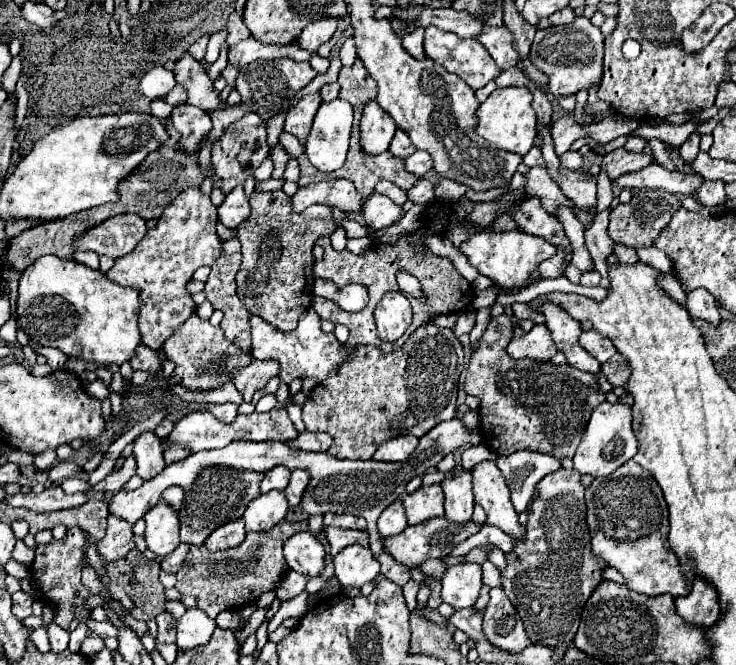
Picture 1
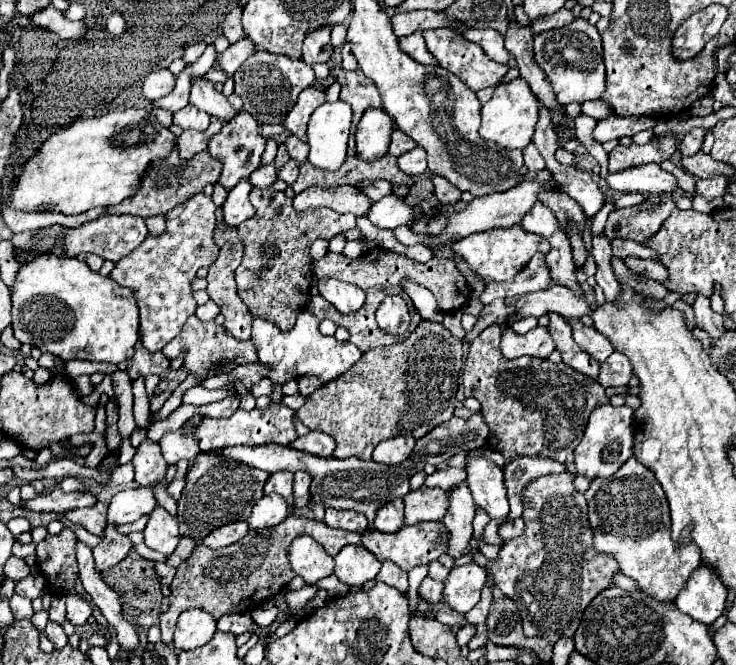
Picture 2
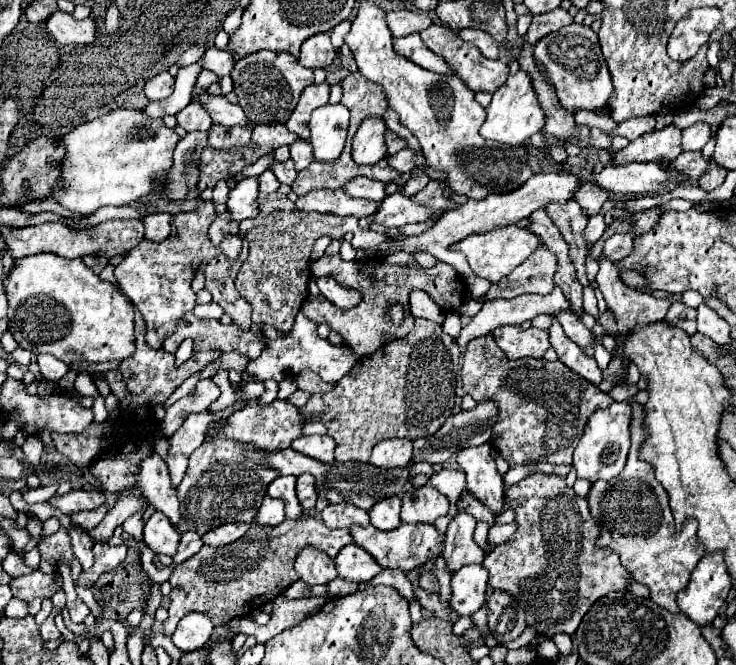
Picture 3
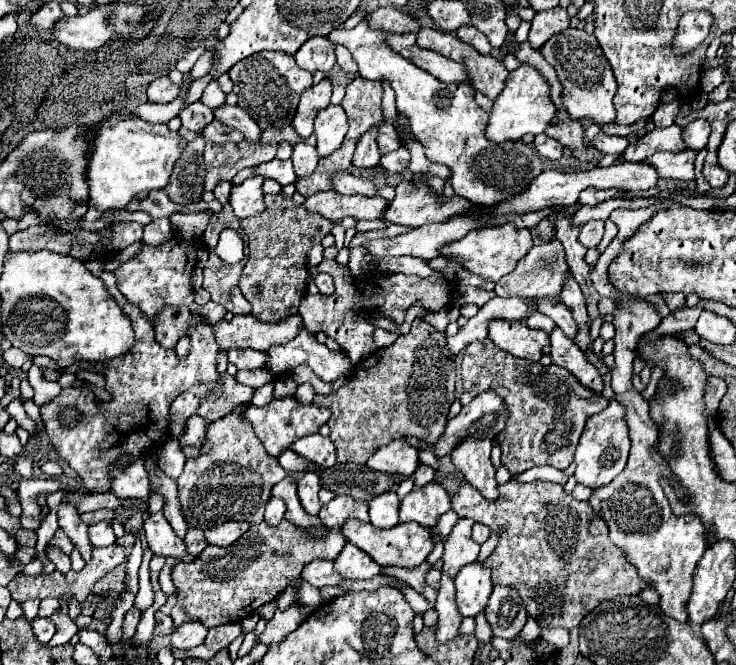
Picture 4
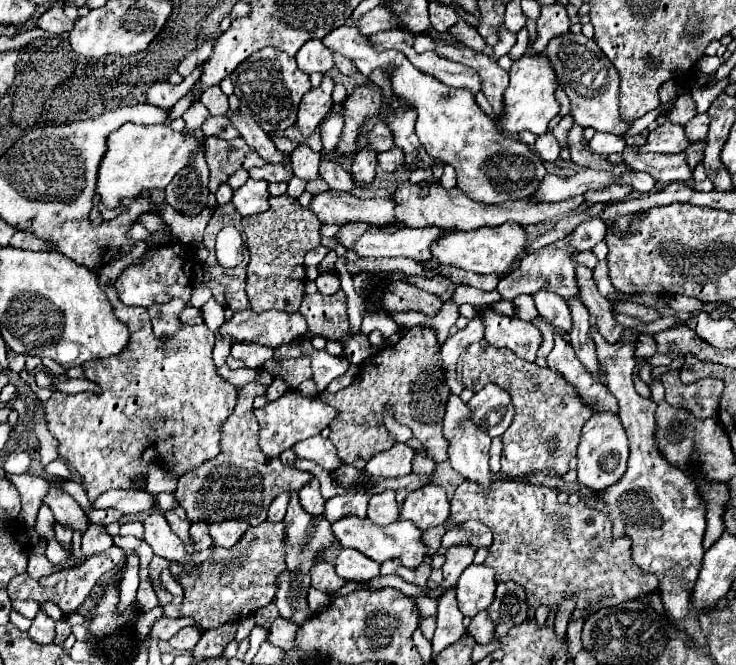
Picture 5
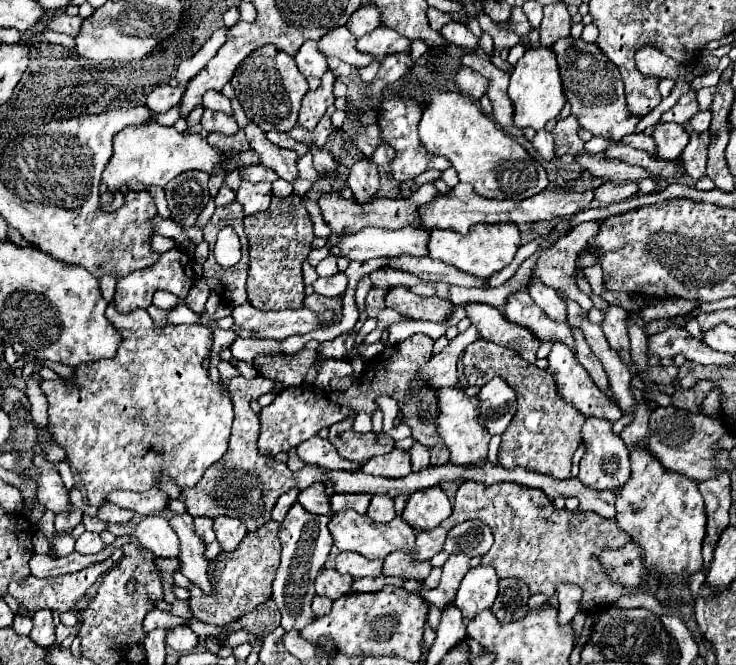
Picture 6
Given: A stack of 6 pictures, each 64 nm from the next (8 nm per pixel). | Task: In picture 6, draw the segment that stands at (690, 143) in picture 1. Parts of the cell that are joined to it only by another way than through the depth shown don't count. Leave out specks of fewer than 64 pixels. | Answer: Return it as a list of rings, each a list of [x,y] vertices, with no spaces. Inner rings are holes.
[[[706,110],[706,112],[698,112],[698,114],[690,120],[690,128],[692,128],[696,134],[702,134],[702,132],[708,130],[708,126],[710,126],[710,118],[712,118],[710,110]]]

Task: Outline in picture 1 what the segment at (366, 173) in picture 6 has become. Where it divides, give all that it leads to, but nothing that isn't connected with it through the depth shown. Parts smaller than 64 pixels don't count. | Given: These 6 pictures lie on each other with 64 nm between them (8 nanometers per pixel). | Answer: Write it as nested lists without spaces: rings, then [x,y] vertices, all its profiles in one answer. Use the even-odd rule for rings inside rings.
[[[370,100],[364,106],[362,120],[360,120],[360,140],[364,152],[370,154],[386,152],[394,132],[396,132],[396,124],[392,116],[386,110],[382,110],[376,100]]]

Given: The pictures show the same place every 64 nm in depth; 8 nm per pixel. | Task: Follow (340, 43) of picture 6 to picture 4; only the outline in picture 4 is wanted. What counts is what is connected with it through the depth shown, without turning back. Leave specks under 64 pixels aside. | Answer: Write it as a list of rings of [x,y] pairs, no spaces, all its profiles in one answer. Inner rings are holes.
[[[364,16],[362,22],[352,28],[352,30],[332,30],[328,34],[328,40],[334,44],[344,44],[350,54],[354,56],[356,64],[358,64],[358,72],[362,78],[366,80],[386,80],[392,90],[396,92],[396,108],[398,114],[404,116],[408,120],[410,132],[416,136],[416,140],[424,146],[426,150],[426,158],[430,162],[438,162],[444,164],[452,170],[452,188],[454,194],[460,198],[470,200],[472,204],[484,204],[490,206],[492,202],[500,202],[506,198],[512,198],[514,194],[520,194],[520,190],[524,190],[524,186],[528,186],[528,182],[532,182],[532,178],[536,178],[542,172],[542,160],[538,158],[536,150],[524,142],[504,142],[504,144],[496,144],[492,140],[488,140],[484,136],[484,126],[488,124],[488,114],[474,102],[474,90],[470,84],[446,84],[438,78],[434,78],[432,74],[428,74],[426,70],[414,66],[412,62],[408,62],[406,58],[402,58],[400,54],[396,54],[388,42],[386,42],[386,30],[382,28],[370,28],[368,18]]]

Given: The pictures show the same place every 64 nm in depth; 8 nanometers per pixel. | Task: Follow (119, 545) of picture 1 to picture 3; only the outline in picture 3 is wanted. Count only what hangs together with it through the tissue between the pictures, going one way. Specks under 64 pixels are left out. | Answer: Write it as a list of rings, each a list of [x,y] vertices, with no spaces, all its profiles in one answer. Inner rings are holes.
[[[94,544],[92,552],[94,552],[94,566],[92,566],[92,570],[88,570],[88,574],[80,574],[80,580],[78,580],[80,586],[90,586],[98,580],[98,576],[102,572],[114,570],[126,558],[128,546],[100,546],[100,544]]]

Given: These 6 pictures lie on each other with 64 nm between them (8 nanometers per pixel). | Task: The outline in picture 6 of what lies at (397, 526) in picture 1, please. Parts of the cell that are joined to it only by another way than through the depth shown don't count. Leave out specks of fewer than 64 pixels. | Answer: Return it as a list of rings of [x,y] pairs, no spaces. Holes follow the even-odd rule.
[[[388,494],[372,498],[366,514],[368,514],[374,522],[380,522],[380,524],[388,524],[388,522],[392,522],[392,520],[398,516],[396,510],[394,510],[394,500],[392,500]]]

